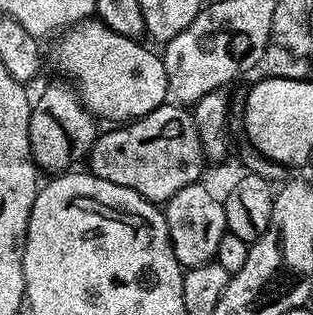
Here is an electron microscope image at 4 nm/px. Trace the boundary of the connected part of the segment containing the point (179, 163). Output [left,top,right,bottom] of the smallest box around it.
[89,101,205,205]

